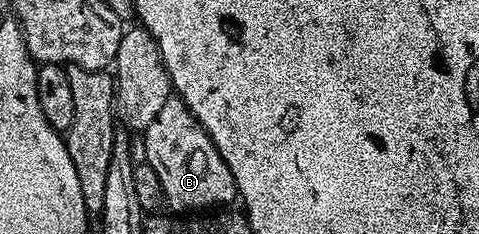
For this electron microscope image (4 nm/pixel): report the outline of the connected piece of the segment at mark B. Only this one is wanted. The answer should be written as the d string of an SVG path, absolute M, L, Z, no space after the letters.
M171 99L164 103L164 107L160 107L160 113L152 119L152 123L148 123L143 137L146 137L142 141L146 148L145 164L150 165L160 178L160 187L167 206L171 205L174 209L206 209L209 205L226 207L230 200L238 197L238 188L228 163L224 163L220 151L216 151L204 127L191 115L190 108L181 99Z

